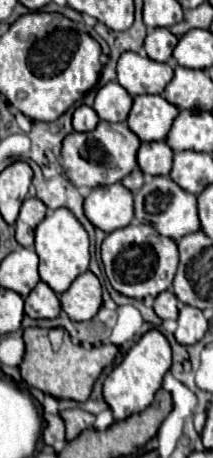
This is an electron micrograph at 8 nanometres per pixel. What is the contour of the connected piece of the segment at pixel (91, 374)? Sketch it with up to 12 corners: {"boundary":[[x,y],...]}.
{"boundary":[[25,328],[21,378],[55,398],[85,402],[115,344],[85,350]]}

